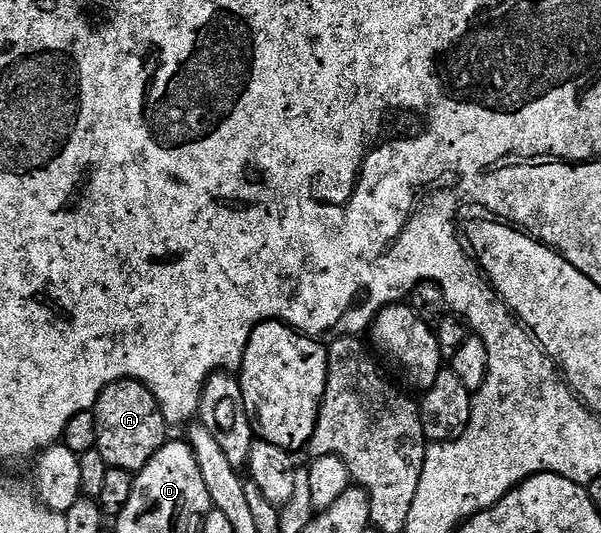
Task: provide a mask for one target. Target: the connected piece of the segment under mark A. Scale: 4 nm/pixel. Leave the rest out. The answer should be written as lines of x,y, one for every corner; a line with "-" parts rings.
138,380
112,382
92,411
96,418
96,452
102,455
103,465
137,474
168,439
168,425
156,398

